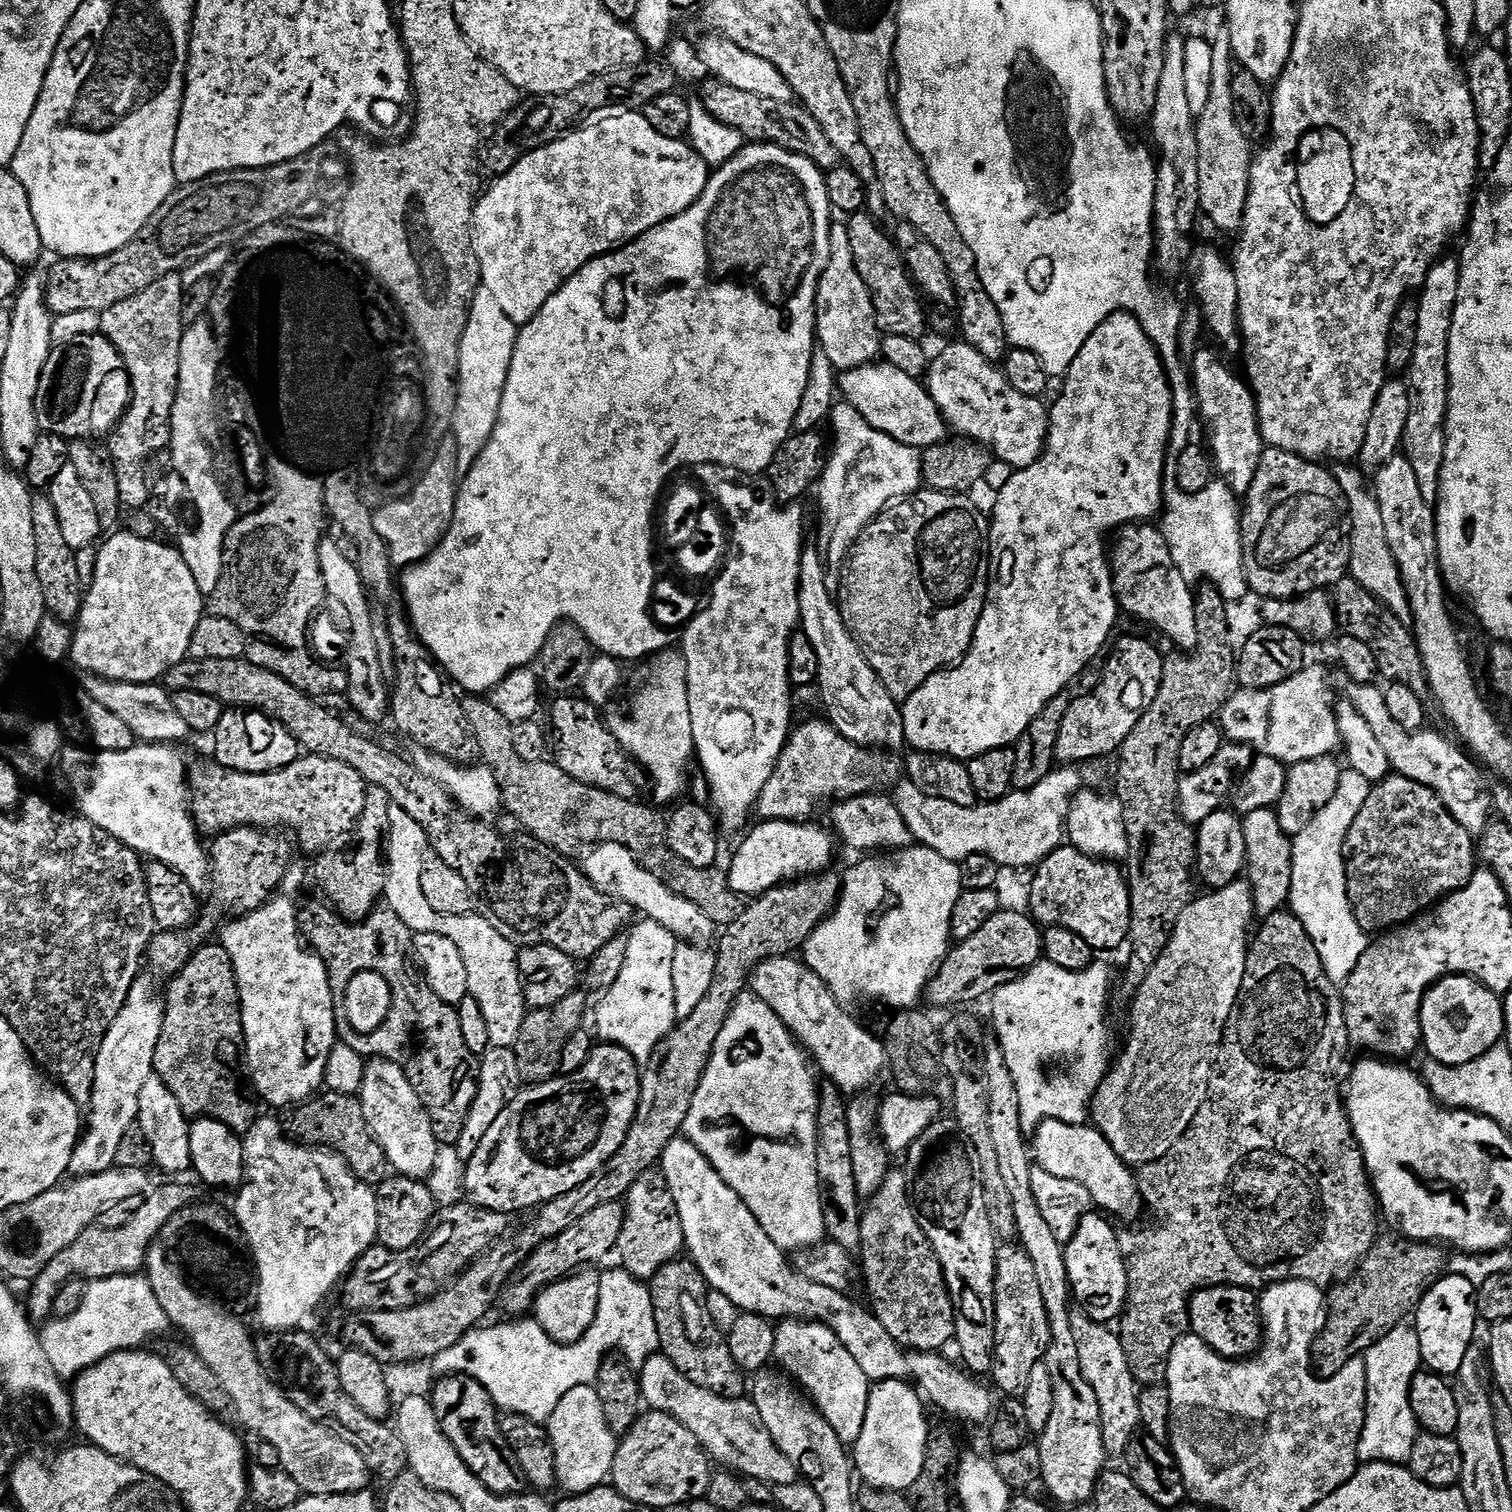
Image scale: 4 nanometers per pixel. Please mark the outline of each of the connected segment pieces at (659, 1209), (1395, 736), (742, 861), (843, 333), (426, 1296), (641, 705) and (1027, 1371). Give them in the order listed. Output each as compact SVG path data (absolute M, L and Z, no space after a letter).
M659 1171L642 1174L628 1191L624 1204L624 1221L619 1246L622 1250L623 1268L631 1276L645 1282L651 1281L662 1266L677 1259L685 1251L682 1222L678 1218L678 1206L674 1206L674 1194Z
M1362 684L1351 690L1352 703L1356 705L1362 718L1370 722L1374 738L1378 738L1378 742L1386 746L1386 758L1390 758L1392 772L1414 782L1422 782L1422 786L1434 790L1438 798L1442 798L1458 826L1473 834L1483 833L1494 816L1494 792L1493 789L1488 789L1489 777L1485 769L1459 743L1451 744L1440 732L1407 732L1403 729L1390 714L1384 692L1380 688L1378 690L1372 684Z
M766 820L757 823L757 828L753 827L747 833L749 836L741 842L732 865L726 868L729 886L740 897L755 898L780 884L831 869L833 833L812 823L798 820Z
M845 223L832 225L831 252L832 260L819 280L816 295L816 337L817 345L824 350L835 370L841 372L877 361L883 351L884 336L877 326L871 292L854 264Z
M471 1202L464 1204L448 1204L439 1209L432 1218L432 1227L424 1239L414 1248L407 1248L401 1252L392 1252L383 1246L367 1248L360 1259L352 1265L352 1271L343 1281L344 1304L349 1313L358 1312L385 1312L386 1310L402 1310L413 1308L423 1300L431 1300L433 1296L443 1292L452 1281L473 1264L478 1257L484 1255L493 1244L497 1243L509 1231L509 1213L495 1212L489 1208L480 1208Z
M675 647L657 652L647 664L648 673L632 696L628 717L611 721L610 727L617 742L646 773L650 781L650 792L652 790L651 799L657 805L665 806L679 801L679 796L686 792L690 784L688 767L691 764L693 767L696 756L694 726L690 722L688 671L683 651Z
M1001 1243L996 1254L996 1357L992 1363L990 1379L1005 1392L1005 1397L1023 1397L1026 1386L1030 1386L1030 1374L1034 1374L1034 1366L1041 1364L1048 1355L1050 1338L1046 1302L1042 1302L1042 1289L1038 1286L1038 1277L1030 1254L1019 1243Z

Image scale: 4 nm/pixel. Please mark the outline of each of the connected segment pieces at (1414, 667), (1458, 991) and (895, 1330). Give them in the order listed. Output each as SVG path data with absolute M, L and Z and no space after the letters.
M1353 578L1339 580L1331 589L1332 604L1336 608L1336 622L1345 636L1353 636L1366 642L1374 650L1378 662L1378 673L1388 682L1405 684L1419 694L1429 691L1428 675L1424 673L1424 663L1420 648L1416 645L1413 629L1399 620L1378 598Z
M1467 974L1445 976L1424 995L1420 1011L1422 1048L1438 1063L1458 1068L1501 1043L1504 1023L1504 1004L1497 993Z
M889 1171L878 1191L863 1205L862 1242L858 1256L864 1259L864 1276L872 1295L871 1311L905 1350L940 1352L956 1338L956 1307L946 1286L936 1251L922 1230L912 1202L907 1171Z

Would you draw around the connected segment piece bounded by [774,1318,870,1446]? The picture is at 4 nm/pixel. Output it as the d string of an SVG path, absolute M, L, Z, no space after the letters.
M788 1318L777 1327L774 1360L807 1395L845 1446L856 1443L866 1417L870 1381L838 1334L815 1319Z

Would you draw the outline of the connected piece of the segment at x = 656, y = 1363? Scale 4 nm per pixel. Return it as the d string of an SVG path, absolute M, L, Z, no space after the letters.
M662 1354L649 1358L643 1368L639 1369L638 1375L644 1404L653 1412L670 1414L670 1418L682 1422L682 1426L686 1426L686 1430L690 1430L690 1434L694 1434L694 1438L698 1438L700 1445L708 1451L709 1457L717 1465L735 1470L747 1479L760 1480L764 1484L773 1486L786 1486L794 1483L798 1478L797 1461L793 1457L787 1456L777 1446L773 1429L768 1428L766 1422L762 1422L762 1414L758 1414L758 1406L752 1403L751 1399L726 1398L714 1394L710 1390L702 1390L702 1386L694 1386L694 1382L690 1382L690 1378L686 1378L686 1374L682 1374L678 1370L678 1366L674 1366L674 1362L670 1362L670 1358L666 1358Z

